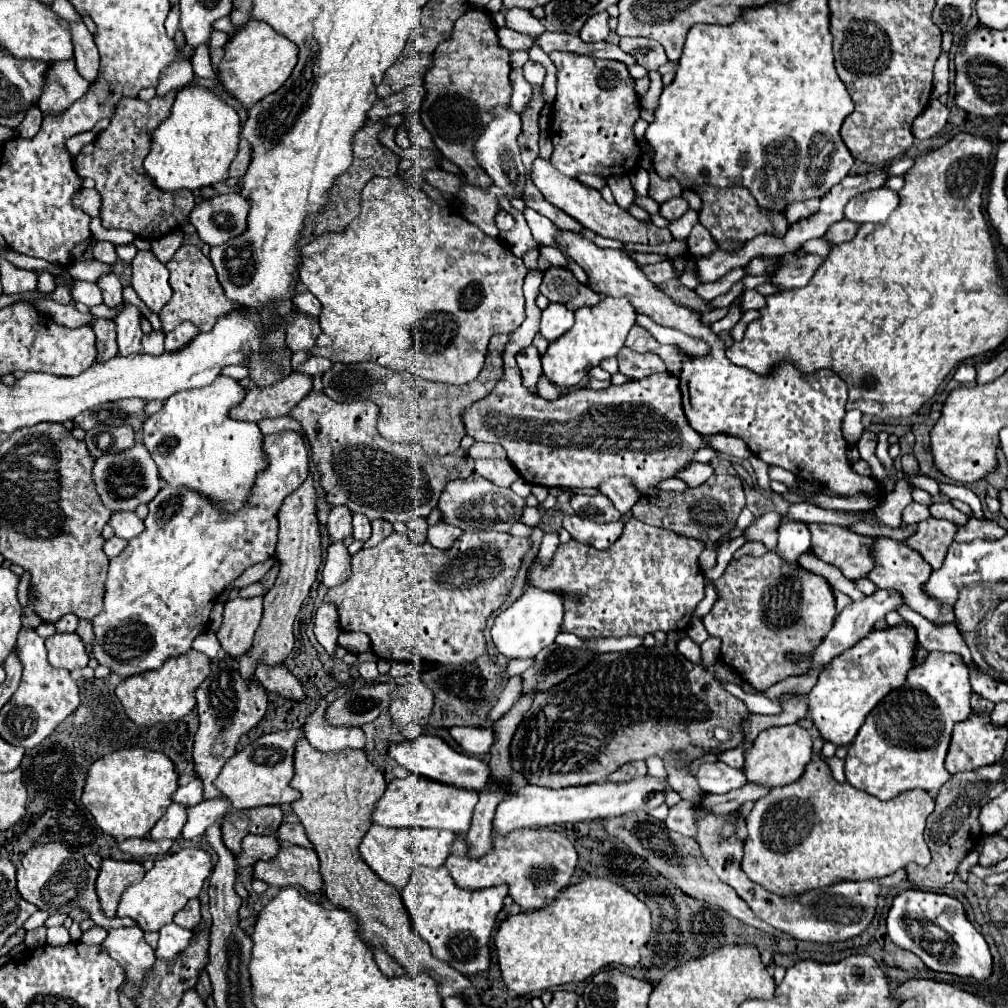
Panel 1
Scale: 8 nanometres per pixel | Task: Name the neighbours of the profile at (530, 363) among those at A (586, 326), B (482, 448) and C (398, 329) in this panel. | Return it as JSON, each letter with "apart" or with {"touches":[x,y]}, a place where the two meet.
{"A":{"touches":[541,364]},"B":"apart","C":"apart"}

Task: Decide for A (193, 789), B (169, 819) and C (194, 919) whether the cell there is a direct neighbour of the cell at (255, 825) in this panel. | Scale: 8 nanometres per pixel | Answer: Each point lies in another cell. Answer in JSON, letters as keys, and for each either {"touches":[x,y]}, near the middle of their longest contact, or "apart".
{"A":"apart","B":"apart","C":"apart"}

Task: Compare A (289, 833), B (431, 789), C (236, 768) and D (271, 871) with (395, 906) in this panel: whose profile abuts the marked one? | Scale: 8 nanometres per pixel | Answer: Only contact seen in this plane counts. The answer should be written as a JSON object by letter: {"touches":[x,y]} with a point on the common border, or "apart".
{"A":{"touches":[306,834]},"B":{"touches":[376,802]},"C":{"touches":[294,773]},"D":{"touches":[319,868]}}

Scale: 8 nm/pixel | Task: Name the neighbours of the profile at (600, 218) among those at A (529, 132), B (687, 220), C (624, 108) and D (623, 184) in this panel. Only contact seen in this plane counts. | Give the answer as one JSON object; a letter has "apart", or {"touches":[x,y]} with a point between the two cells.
{"A":{"touches":[531,166]},"B":{"touches":[671,232]},"C":{"touches":[559,170]},"D":{"touches":[621,206]}}

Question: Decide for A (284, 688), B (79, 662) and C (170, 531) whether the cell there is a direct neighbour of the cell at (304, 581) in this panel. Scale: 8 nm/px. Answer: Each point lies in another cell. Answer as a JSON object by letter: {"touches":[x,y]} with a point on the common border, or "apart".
{"A":{"touches":[267,664]},"B":"apart","C":{"touches":[279,511]}}

